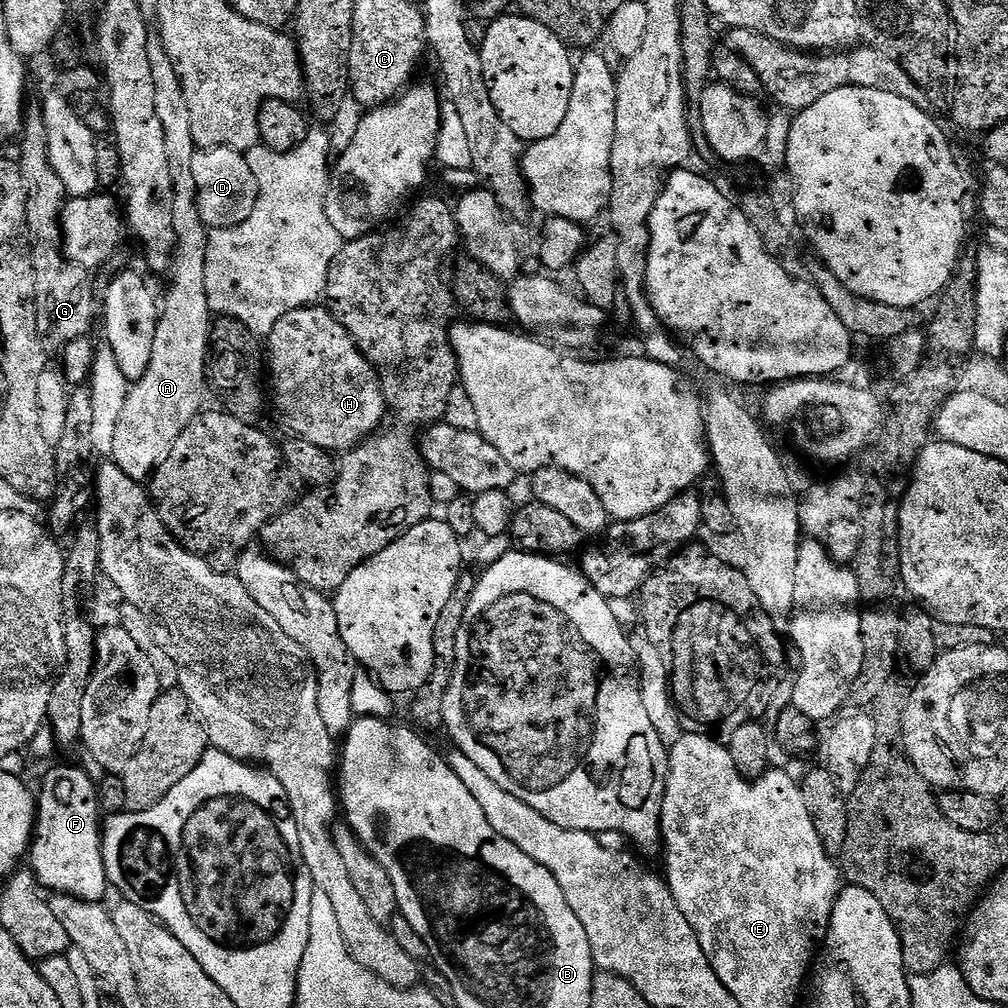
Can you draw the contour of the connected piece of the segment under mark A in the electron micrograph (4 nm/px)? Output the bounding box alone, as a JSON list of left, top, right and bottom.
[111,34,214,482]

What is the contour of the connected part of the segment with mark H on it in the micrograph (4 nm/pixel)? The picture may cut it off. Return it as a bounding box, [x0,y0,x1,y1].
[266,307,389,454]

